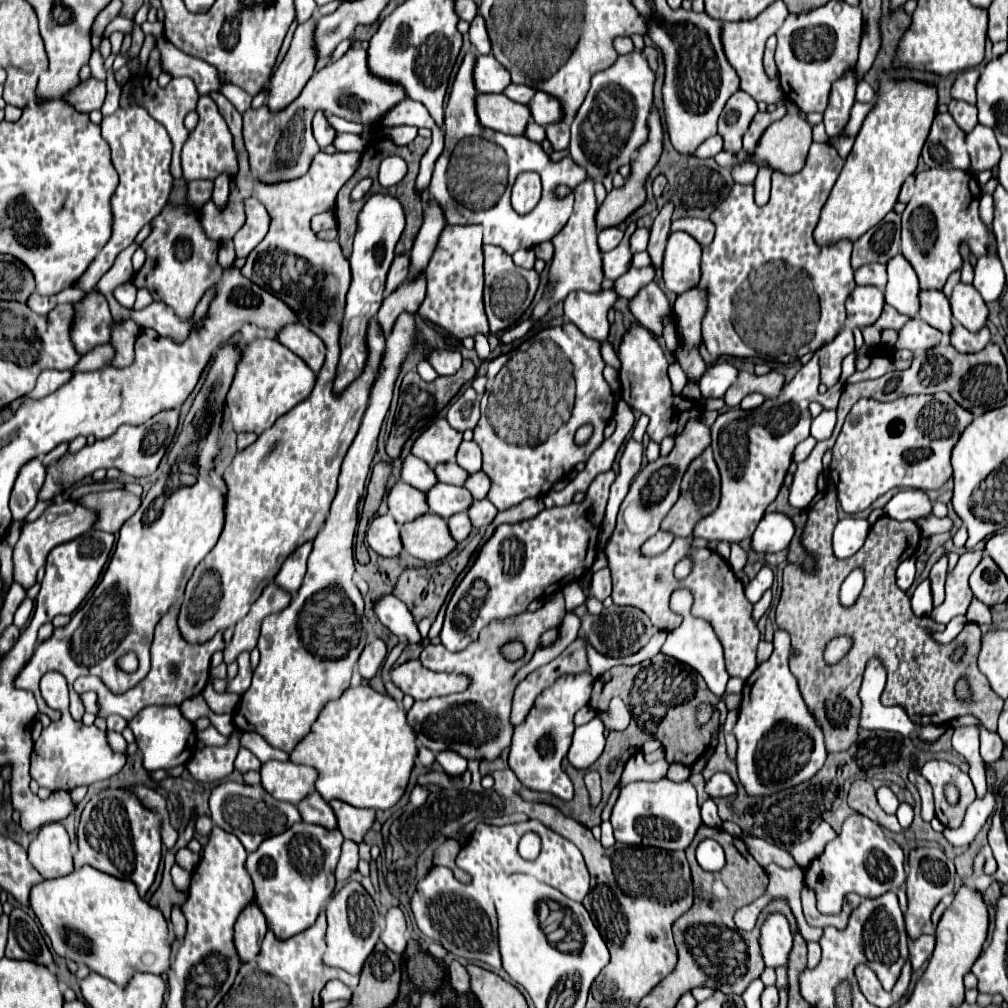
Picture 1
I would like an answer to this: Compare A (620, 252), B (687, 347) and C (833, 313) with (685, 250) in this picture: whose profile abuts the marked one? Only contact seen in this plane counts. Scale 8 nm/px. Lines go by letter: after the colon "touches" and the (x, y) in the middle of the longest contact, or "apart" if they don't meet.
A: apart
B: touches (687, 291)
C: touches (700, 266)

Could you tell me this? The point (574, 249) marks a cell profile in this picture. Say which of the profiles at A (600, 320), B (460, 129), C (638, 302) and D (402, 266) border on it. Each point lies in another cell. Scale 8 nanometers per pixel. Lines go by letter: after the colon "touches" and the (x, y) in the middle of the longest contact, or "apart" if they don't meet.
A: touches (584, 291)
B: touches (572, 210)
C: apart
D: apart

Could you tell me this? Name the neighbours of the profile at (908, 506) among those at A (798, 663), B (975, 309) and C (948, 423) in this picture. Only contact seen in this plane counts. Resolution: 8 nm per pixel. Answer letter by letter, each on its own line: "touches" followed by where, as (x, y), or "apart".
A: touches (898, 519)
B: apart
C: touches (913, 488)

